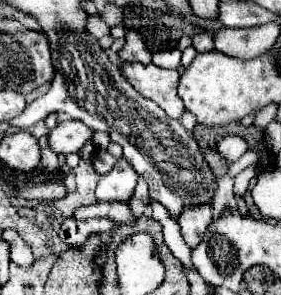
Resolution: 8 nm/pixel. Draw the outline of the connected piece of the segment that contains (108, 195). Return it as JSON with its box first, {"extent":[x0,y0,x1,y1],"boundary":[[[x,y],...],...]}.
{"extent":[96,158,138,202],"boundary":[[[120,158],[116,166],[98,182],[96,198],[106,202],[128,202],[134,194],[136,180],[138,174],[134,168],[130,168],[130,162],[126,158]]]}

